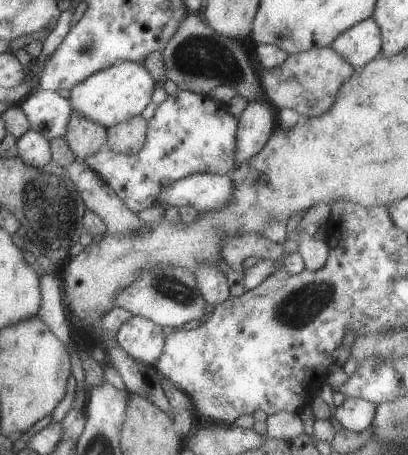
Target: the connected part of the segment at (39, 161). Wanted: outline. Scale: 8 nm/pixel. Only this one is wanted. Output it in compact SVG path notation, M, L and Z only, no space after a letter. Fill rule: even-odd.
M30 129L17 140L17 155L28 166L42 168L53 160L51 141L41 132Z

